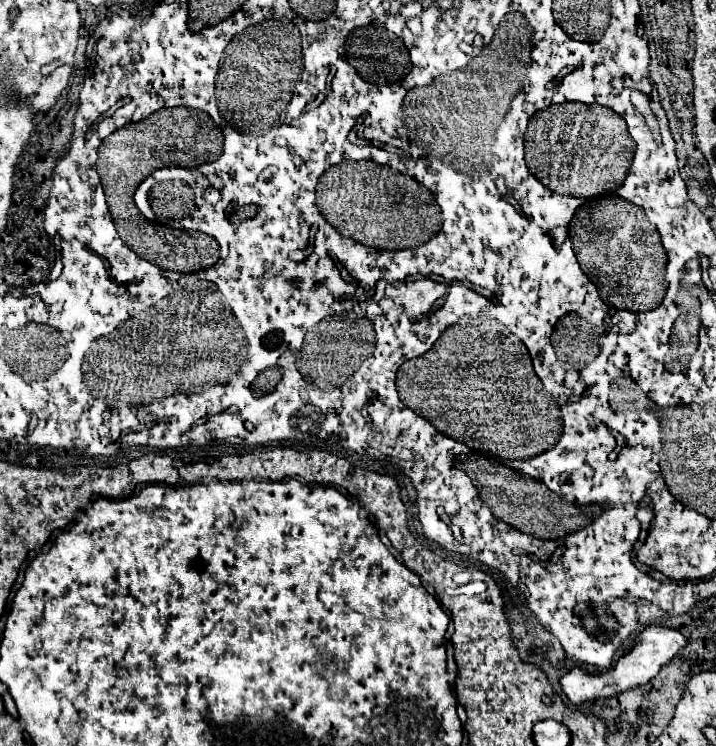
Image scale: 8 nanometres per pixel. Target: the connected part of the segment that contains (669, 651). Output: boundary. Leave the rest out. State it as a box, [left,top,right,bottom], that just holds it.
[561,625,687,705]

